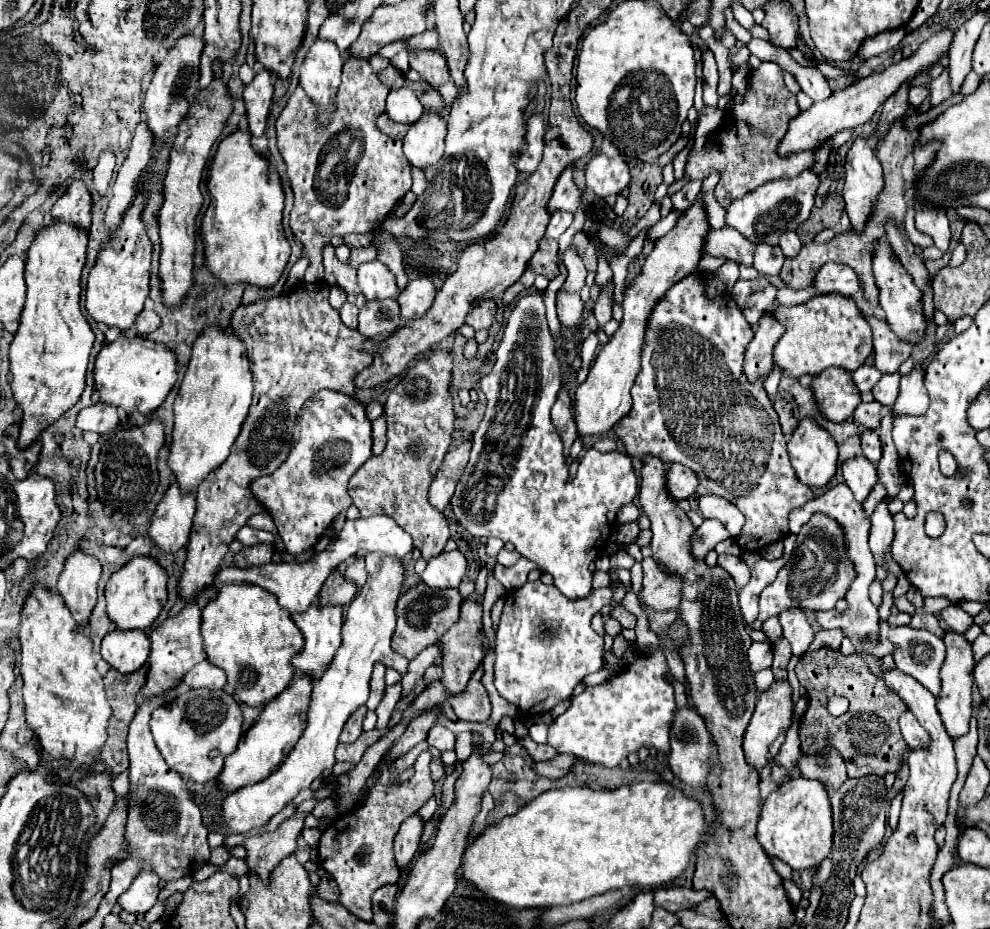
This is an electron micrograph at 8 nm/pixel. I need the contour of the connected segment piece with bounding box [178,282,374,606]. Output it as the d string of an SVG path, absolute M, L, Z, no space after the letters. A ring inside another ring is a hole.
M326 282L300 284L290 292L240 306L232 316L230 326L248 348L254 398L230 456L224 464L214 468L196 490L196 516L186 546L188 558L178 582L178 596L186 606L196 604L196 598L214 584L218 566L230 542L236 538L236 532L250 516L264 512L250 496L248 486L252 480L272 474L288 458L302 404L322 388L356 394L356 374L374 360L372 354L362 350L366 338L346 328L340 314L328 304L328 292L330 286Z

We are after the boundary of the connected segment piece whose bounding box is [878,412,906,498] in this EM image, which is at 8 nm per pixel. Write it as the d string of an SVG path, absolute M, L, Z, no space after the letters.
M888 412L888 416L882 418L880 424L880 440L882 440L882 458L878 462L878 476L882 480L882 484L888 490L888 496L894 498L900 492L900 486L906 482L906 476L900 468L900 460L896 456L896 448L892 442L892 422L894 422L894 414Z

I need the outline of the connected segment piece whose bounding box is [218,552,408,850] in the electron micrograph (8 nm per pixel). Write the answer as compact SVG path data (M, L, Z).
M368 552L366 554L366 570L368 580L364 588L356 594L356 598L350 602L346 620L342 626L342 646L340 652L336 652L336 660L328 666L328 672L314 684L312 700L308 708L308 726L304 728L300 740L288 754L288 758L282 762L282 766L270 774L266 780L244 786L232 794L228 794L222 802L222 814L220 814L220 826L228 834L240 834L240 836L228 836L224 842L226 850L232 850L236 846L244 846L244 840L250 836L266 832L266 824L274 814L278 814L290 800L294 800L302 790L310 788L316 780L322 778L324 770L332 770L334 766L334 750L338 746L340 732L350 716L358 706L362 706L368 700L368 680L374 662L382 662L384 666L396 668L400 674L402 670L408 670L402 656L398 656L390 642L396 628L396 600L402 594L404 586L404 564L396 556L384 556L380 552Z

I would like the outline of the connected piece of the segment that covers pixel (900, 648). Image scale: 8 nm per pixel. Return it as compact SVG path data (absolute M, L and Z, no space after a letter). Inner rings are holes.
M880 622L880 642L878 642L878 646L868 646L866 644L864 650L872 652L876 656L886 656L888 652L894 652L894 662L896 662L898 670L916 678L936 698L940 696L940 690L942 690L940 688L940 668L944 664L944 642L942 642L942 638L930 634L928 630L914 630L910 626L890 628L888 622Z

